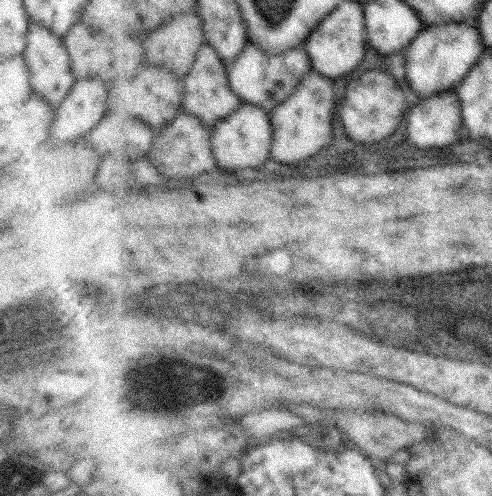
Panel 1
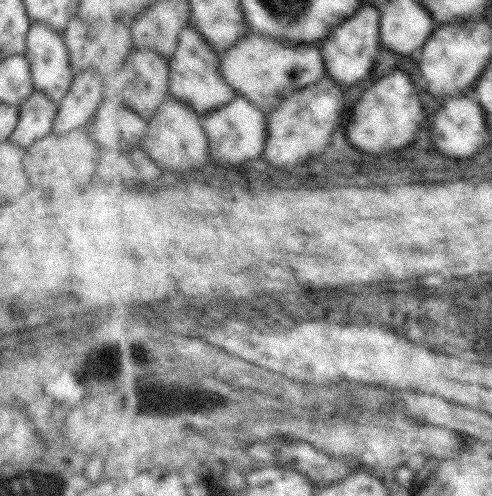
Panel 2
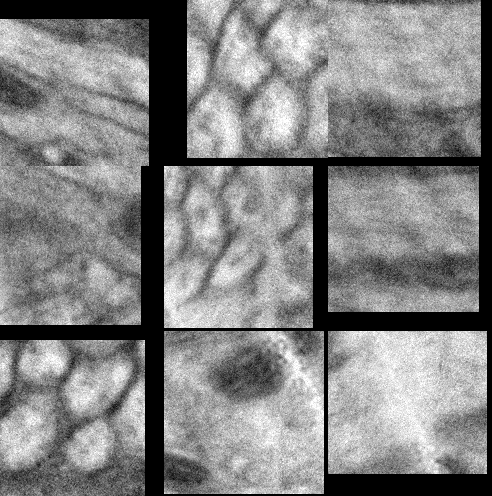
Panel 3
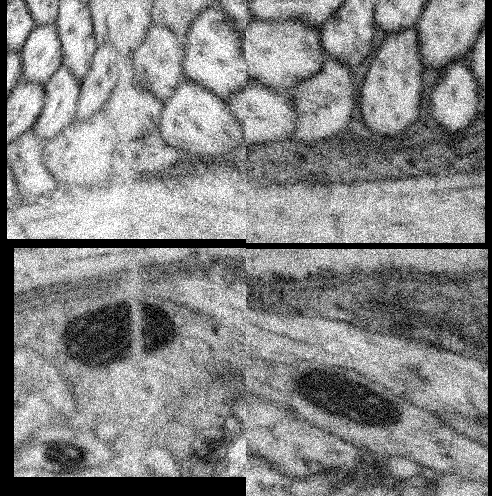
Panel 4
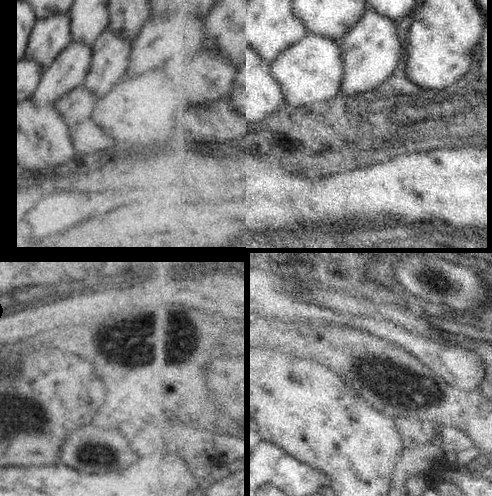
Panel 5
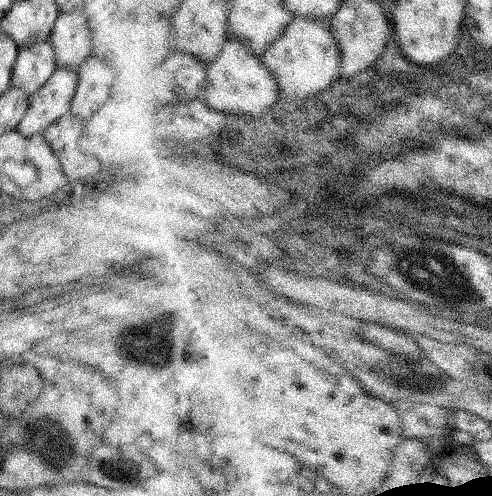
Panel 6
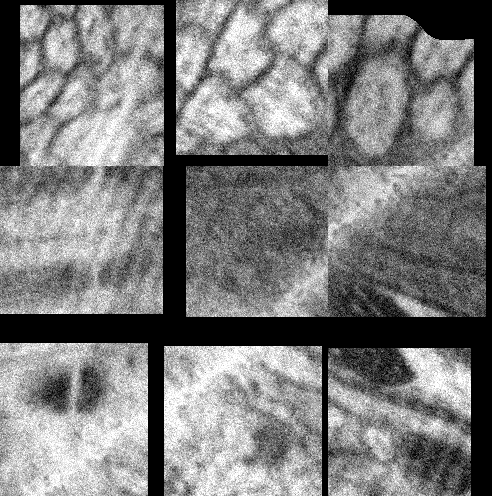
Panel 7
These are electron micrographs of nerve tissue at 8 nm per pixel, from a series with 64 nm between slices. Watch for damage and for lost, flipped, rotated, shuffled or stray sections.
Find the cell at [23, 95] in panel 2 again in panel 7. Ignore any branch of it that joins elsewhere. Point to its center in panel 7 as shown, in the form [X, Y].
[61, 45]

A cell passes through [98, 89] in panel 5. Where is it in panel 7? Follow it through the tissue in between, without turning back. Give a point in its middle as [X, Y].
[80, 90]

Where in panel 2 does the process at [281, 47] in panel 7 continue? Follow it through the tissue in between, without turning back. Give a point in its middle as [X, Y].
[271, 71]

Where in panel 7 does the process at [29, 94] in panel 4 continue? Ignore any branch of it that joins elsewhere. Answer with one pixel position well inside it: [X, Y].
[36, 99]

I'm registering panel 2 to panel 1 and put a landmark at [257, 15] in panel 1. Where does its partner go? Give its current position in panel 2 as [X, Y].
[255, 17]

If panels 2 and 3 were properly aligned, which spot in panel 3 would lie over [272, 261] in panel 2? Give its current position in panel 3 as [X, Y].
[423, 235]

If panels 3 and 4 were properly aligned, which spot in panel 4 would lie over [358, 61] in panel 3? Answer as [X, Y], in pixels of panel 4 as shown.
[367, 237]

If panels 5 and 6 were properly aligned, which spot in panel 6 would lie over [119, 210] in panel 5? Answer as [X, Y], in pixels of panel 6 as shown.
[104, 231]

